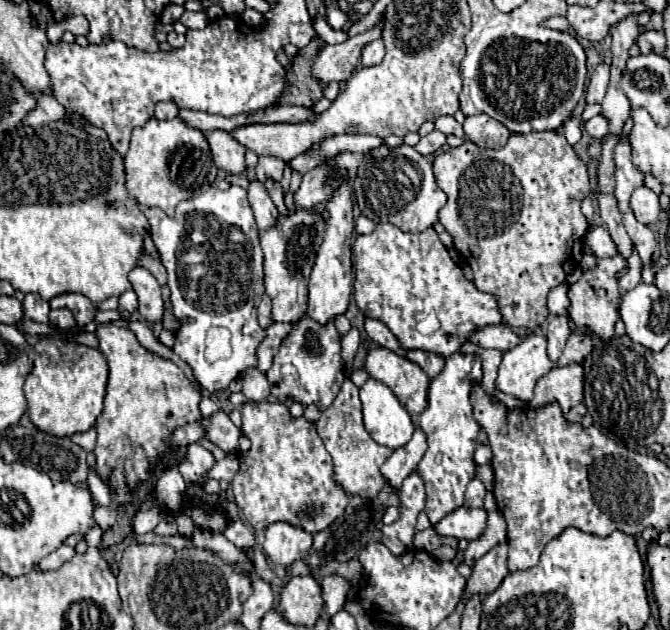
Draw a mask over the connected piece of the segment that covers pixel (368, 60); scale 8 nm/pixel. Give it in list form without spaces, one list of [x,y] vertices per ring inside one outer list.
[[[377,39],[377,41],[371,41],[369,45],[365,45],[365,47],[363,47],[363,55],[361,55],[363,65],[365,65],[365,67],[377,65],[377,63],[383,59],[383,55],[385,55],[385,49],[383,49],[383,47],[385,47],[385,45],[383,45],[383,39]]]

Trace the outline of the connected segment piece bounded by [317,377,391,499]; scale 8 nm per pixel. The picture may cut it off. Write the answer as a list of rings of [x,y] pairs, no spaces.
[[[347,377],[337,399],[333,405],[321,413],[317,421],[317,433],[325,443],[325,449],[333,457],[333,481],[347,493],[347,495],[359,495],[363,499],[377,497],[377,493],[383,489],[383,477],[379,467],[391,457],[391,449],[375,443],[371,435],[363,427],[361,419],[361,399],[359,399],[359,387],[353,385],[353,381]]]

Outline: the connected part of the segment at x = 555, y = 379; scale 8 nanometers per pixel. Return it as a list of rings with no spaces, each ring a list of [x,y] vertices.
[[[565,365],[553,367],[543,375],[535,385],[535,397],[529,403],[531,407],[543,407],[557,401],[567,413],[571,407],[583,401],[583,365]]]

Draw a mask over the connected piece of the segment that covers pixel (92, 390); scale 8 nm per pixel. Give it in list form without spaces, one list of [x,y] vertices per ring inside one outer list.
[[[41,337],[33,349],[35,367],[23,385],[31,423],[37,429],[57,437],[69,437],[93,427],[95,419],[103,411],[103,397],[109,377],[107,361],[101,351],[55,337]]]

